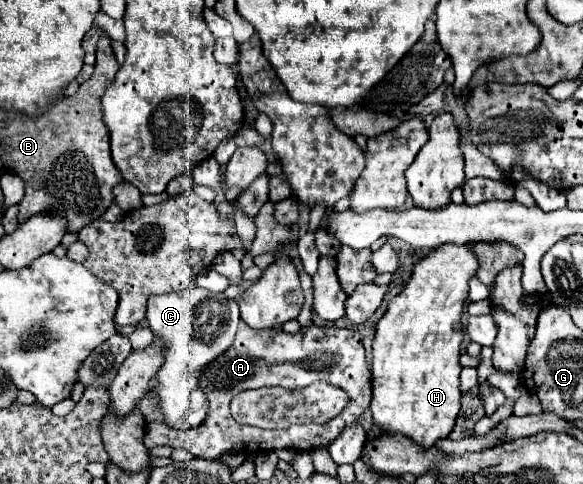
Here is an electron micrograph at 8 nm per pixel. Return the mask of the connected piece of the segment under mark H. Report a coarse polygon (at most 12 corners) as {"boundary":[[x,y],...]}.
{"boundary":[[442,244],[376,324],[372,416],[430,448],[460,410],[474,250]]}

